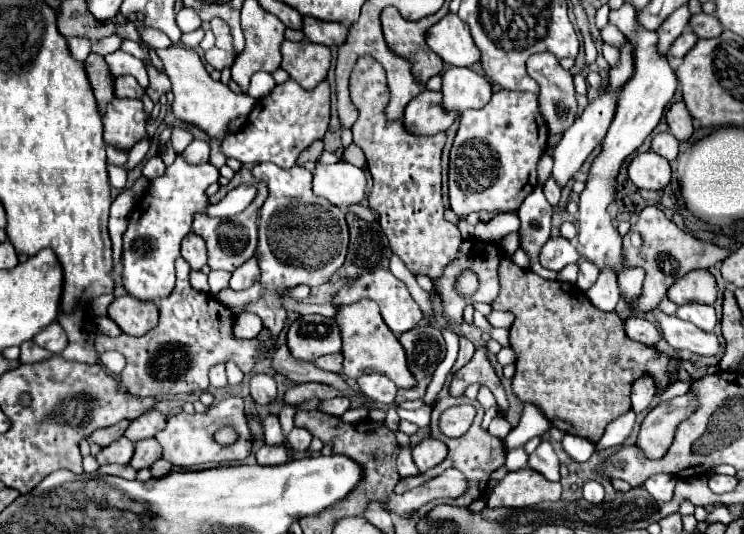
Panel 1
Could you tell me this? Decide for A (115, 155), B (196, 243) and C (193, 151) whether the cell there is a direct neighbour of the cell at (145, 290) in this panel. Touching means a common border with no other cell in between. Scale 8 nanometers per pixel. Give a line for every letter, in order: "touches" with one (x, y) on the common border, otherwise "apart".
A: apart
B: touches (181, 243)
C: touches (191, 164)

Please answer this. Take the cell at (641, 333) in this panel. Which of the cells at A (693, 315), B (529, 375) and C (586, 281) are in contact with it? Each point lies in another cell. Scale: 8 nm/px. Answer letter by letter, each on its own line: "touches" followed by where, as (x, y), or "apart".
A: apart
B: touches (635, 339)
C: apart

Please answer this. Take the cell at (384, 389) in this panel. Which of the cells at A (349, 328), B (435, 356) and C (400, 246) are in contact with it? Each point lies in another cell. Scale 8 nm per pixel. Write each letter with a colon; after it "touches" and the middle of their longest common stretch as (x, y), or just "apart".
A: touches (383, 374)
B: touches (396, 396)
C: apart

